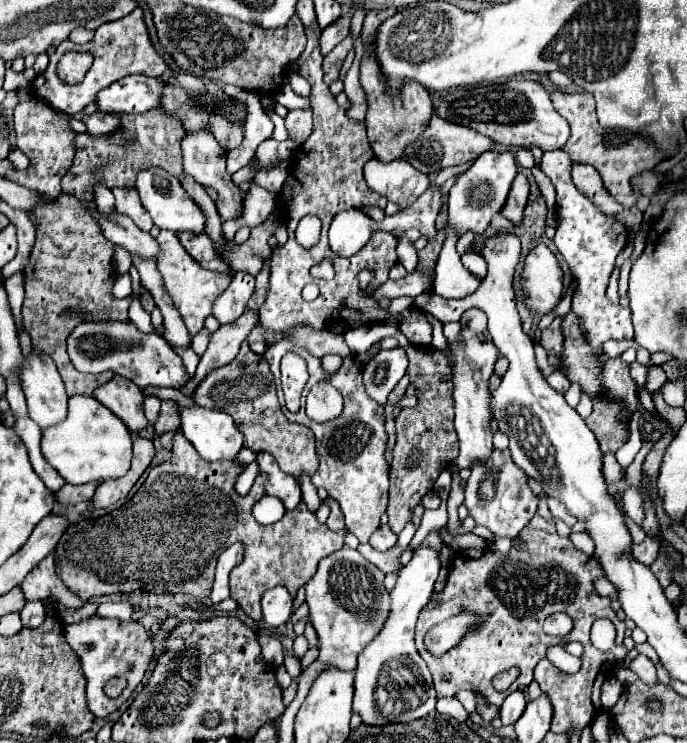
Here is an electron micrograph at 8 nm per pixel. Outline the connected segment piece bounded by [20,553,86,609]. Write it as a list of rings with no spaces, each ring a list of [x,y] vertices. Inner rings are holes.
[[[50,553],[46,559],[42,559],[42,563],[38,563],[38,567],[34,567],[34,571],[30,571],[30,575],[20,583],[20,589],[26,597],[26,601],[38,601],[38,599],[46,599],[52,595],[62,605],[72,607],[72,609],[78,609],[86,603],[84,599],[78,599],[78,595],[74,595],[62,583],[62,579],[56,577],[54,553]]]

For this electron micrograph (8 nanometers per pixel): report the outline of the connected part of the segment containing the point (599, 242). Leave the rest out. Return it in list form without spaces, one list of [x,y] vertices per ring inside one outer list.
[[[562,149],[548,151],[542,155],[540,169],[550,177],[556,189],[556,213],[560,225],[556,229],[554,243],[564,255],[572,275],[578,279],[578,289],[572,297],[572,311],[582,319],[582,325],[586,329],[586,341],[592,347],[600,347],[608,339],[632,339],[634,329],[630,309],[610,303],[610,299],[606,297],[616,257],[628,243],[628,229],[616,217],[598,211],[598,207],[594,207],[594,203],[574,187],[568,163],[572,161]]]

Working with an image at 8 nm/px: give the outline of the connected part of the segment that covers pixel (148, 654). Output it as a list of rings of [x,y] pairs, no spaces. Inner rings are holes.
[[[92,615],[80,623],[72,623],[64,627],[68,645],[76,651],[82,671],[88,679],[86,687],[86,701],[94,717],[108,717],[112,711],[120,709],[124,701],[134,693],[134,689],[142,683],[146,669],[154,657],[154,645],[148,635],[148,631],[138,621],[118,621],[118,619],[104,619],[98,615]],[[110,677],[126,677],[128,687],[118,699],[108,699],[104,695],[104,683]]]

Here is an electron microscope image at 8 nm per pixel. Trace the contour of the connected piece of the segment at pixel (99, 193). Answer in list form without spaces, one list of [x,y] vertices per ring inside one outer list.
[[[98,183],[98,187],[94,187],[94,203],[96,203],[100,213],[114,211],[114,195],[112,195],[112,191],[108,187],[102,187],[102,183]]]

